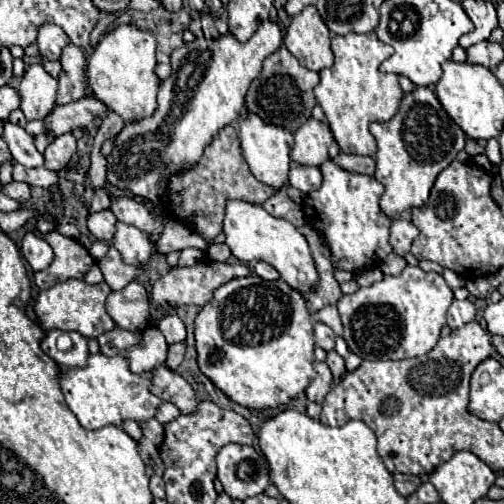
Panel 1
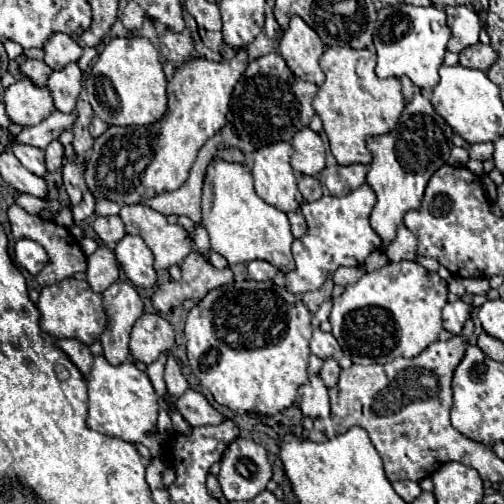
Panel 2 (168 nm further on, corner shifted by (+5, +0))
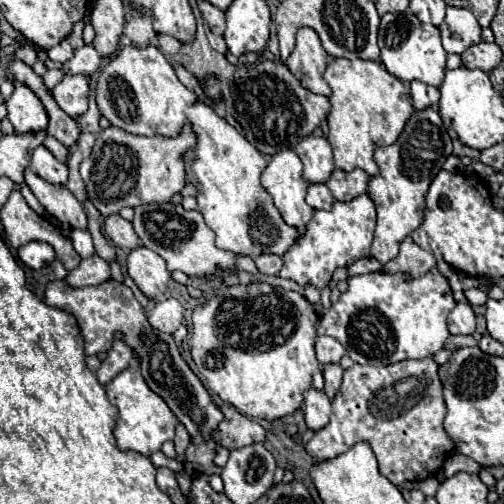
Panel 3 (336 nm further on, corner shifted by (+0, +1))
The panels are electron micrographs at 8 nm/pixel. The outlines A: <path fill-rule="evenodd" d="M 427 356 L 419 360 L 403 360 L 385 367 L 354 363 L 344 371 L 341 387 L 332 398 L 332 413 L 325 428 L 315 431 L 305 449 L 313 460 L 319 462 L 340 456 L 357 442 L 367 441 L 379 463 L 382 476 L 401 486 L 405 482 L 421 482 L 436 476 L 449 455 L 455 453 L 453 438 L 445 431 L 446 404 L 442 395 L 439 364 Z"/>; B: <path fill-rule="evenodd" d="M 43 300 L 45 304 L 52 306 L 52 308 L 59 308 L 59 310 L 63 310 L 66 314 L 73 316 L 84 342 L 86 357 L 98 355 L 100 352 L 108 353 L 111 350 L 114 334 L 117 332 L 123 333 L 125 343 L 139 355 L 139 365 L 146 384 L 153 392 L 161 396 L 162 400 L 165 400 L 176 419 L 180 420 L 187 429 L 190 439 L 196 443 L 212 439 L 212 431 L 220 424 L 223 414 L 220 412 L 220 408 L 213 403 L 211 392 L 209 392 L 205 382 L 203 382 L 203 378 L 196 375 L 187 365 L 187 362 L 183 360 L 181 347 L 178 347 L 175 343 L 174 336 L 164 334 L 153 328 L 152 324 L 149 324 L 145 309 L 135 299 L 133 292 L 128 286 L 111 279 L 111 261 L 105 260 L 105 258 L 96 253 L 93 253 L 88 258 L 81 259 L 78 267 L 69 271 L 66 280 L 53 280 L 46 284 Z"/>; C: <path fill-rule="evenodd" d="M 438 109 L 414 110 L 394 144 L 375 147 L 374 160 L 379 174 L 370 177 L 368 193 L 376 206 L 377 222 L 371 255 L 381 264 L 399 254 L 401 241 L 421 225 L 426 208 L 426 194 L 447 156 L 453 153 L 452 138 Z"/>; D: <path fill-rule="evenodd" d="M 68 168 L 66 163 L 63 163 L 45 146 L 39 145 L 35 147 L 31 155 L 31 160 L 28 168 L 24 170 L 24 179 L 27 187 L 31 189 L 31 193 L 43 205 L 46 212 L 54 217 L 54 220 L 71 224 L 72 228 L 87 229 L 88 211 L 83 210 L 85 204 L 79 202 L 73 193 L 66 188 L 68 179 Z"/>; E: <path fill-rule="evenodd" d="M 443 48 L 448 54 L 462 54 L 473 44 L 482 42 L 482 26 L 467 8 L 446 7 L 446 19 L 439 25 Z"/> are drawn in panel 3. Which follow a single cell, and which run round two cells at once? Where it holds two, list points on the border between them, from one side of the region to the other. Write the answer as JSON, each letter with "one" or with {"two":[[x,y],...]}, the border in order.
{"A":"one","B":{"two":[[110,279],[97,285],[84,285],[80,287],[68,285],[66,280]]},"C":"one","D":{"two":[[28,167],[50,183],[65,185]]},"E":"one"}

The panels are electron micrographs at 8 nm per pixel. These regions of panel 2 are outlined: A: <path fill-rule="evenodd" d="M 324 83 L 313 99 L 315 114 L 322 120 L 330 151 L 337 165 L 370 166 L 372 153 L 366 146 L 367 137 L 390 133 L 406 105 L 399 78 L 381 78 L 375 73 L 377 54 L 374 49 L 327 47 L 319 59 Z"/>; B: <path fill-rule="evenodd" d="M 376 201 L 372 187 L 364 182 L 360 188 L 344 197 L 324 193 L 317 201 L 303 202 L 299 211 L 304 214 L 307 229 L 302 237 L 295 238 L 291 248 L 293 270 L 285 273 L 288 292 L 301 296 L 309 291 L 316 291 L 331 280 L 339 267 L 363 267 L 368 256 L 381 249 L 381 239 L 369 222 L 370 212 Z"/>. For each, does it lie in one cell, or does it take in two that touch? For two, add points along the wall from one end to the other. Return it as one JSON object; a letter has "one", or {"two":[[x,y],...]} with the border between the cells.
{"A":"one","B":"one"}

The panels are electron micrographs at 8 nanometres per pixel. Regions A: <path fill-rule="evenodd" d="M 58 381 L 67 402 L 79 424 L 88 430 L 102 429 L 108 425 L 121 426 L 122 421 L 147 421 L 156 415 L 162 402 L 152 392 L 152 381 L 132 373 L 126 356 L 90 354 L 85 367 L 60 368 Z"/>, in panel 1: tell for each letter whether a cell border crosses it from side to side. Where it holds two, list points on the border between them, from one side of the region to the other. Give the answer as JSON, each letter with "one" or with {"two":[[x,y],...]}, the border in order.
{"A":"one"}

